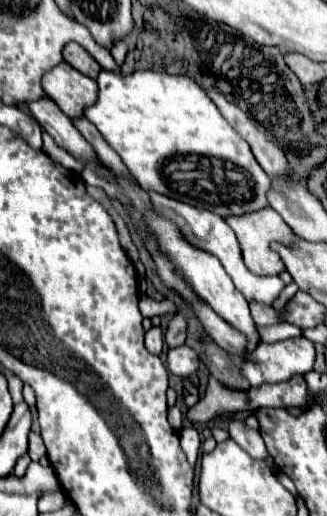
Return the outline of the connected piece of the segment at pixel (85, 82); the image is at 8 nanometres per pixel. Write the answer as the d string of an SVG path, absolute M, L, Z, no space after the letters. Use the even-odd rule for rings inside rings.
M65 61L43 75L43 91L69 117L81 117L83 107L95 103L97 85L91 77L79 73Z

